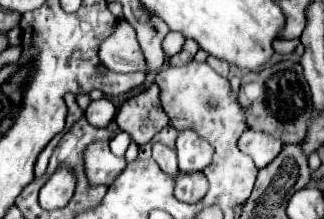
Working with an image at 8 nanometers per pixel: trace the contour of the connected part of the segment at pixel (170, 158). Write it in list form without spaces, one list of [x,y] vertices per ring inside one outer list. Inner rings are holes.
[[[155,144],[153,146],[153,158],[157,160],[157,164],[161,166],[163,172],[167,172],[169,176],[175,176],[177,174],[177,152],[175,148],[169,148],[169,146],[163,146],[163,144]]]

